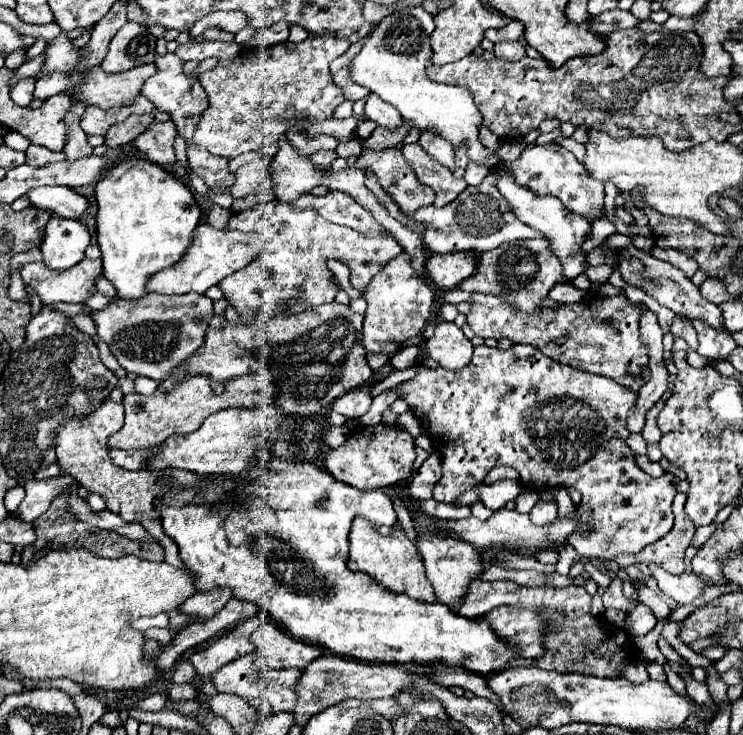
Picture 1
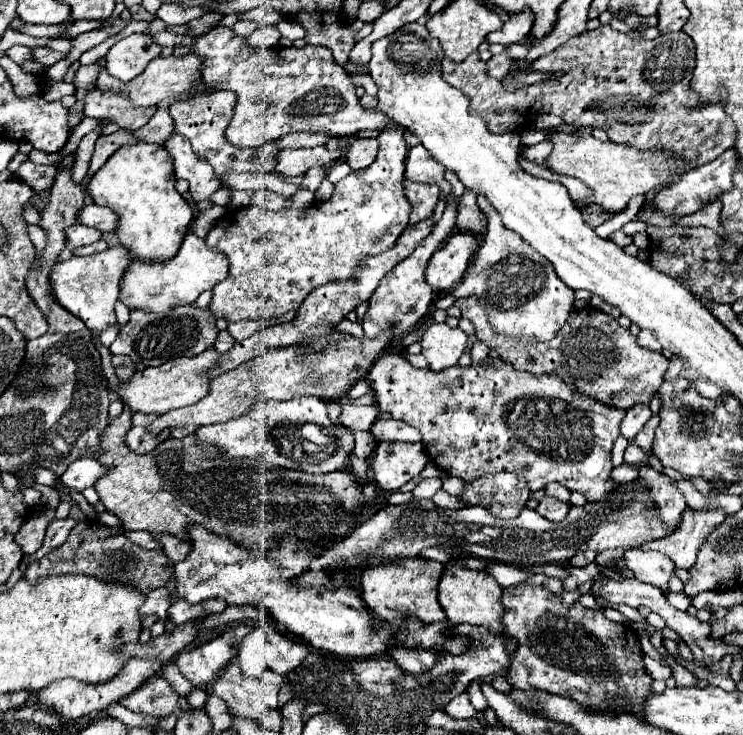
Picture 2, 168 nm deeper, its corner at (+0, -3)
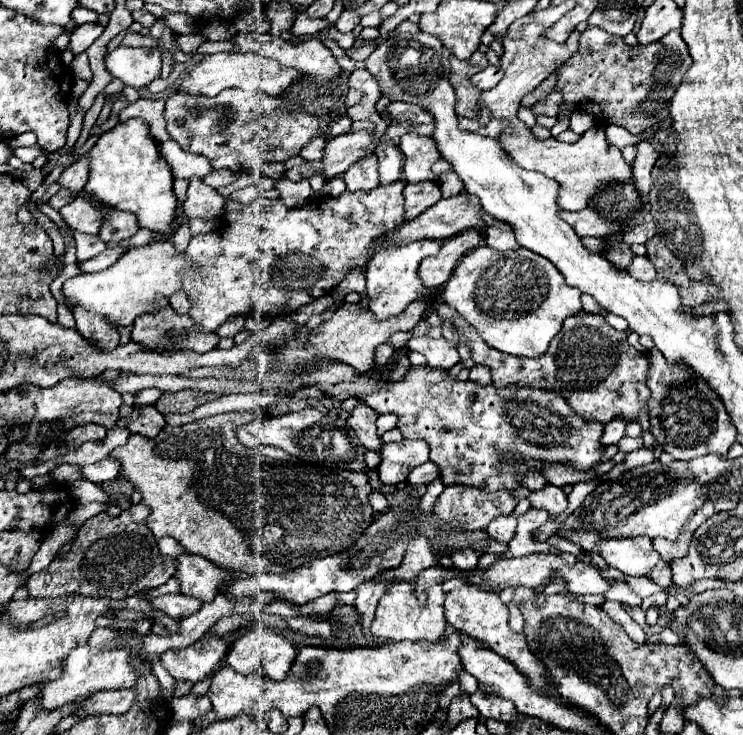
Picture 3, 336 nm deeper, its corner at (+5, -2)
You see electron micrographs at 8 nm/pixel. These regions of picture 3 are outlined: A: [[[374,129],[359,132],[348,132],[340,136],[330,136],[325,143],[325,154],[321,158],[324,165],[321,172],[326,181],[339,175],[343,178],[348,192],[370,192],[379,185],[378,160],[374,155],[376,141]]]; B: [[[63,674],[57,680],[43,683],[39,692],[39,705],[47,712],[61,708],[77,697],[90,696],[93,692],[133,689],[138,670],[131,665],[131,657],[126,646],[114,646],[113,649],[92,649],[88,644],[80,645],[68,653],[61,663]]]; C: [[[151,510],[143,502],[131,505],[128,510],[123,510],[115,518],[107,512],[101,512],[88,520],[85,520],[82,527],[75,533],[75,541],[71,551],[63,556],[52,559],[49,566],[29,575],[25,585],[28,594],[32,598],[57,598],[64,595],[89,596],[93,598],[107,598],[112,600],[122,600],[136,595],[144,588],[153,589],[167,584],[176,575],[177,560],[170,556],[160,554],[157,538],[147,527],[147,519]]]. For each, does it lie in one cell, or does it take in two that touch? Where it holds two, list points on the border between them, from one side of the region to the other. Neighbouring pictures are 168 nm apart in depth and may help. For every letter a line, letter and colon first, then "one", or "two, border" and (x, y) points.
A: two, border (372, 153), (363, 155), (341, 175)
B: one
C: one

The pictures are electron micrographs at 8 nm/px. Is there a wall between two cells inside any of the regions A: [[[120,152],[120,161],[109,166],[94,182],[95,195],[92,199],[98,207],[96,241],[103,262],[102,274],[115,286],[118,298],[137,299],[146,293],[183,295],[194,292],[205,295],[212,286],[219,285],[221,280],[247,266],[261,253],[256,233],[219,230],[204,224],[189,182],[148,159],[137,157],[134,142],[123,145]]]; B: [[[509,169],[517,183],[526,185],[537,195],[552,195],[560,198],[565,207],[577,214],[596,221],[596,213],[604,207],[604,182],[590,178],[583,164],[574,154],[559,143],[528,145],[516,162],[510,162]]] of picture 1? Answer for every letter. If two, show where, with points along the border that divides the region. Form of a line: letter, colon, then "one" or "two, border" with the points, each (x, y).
A: two, border (201, 220), (192, 231), (183, 255), (175, 263), (156, 271), (145, 282), (148, 292)
B: one

